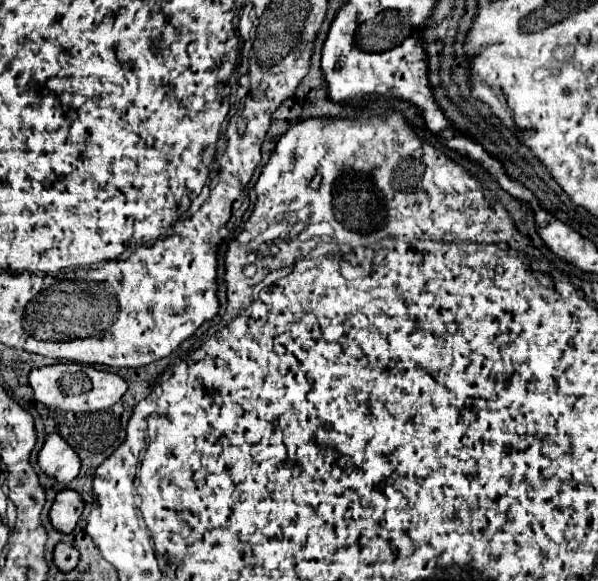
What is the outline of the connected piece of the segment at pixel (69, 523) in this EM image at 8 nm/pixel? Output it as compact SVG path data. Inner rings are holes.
M63 489L57 493L55 503L51 507L51 523L61 533L71 533L83 513L83 497L73 489Z

